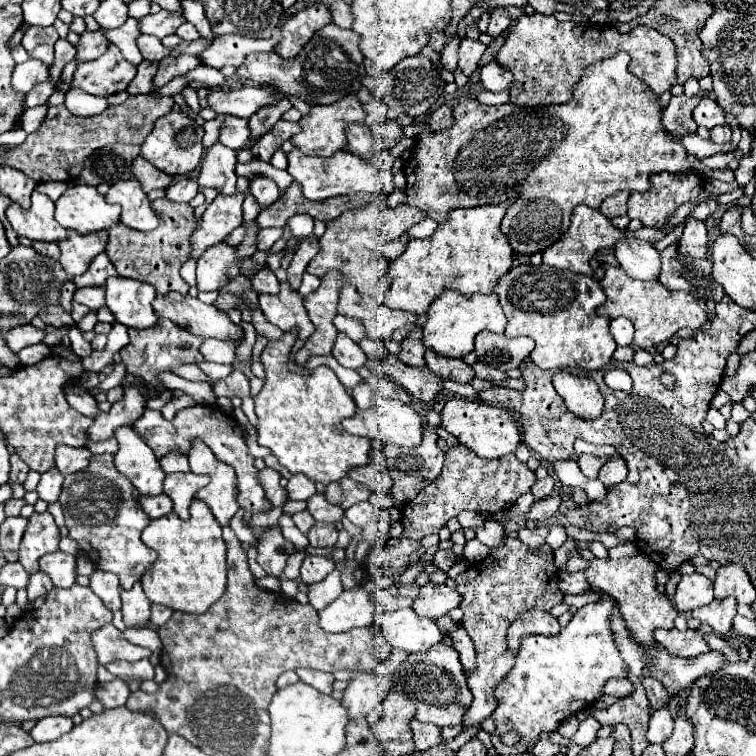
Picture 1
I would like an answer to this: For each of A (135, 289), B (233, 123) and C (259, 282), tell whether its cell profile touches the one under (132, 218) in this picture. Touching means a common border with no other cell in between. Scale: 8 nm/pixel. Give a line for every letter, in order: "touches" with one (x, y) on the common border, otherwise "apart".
A: apart
B: apart
C: apart

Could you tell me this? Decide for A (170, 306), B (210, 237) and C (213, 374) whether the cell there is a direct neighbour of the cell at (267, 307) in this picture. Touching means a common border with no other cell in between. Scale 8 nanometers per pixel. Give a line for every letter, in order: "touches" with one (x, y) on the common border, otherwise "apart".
A: apart
B: apart
C: apart

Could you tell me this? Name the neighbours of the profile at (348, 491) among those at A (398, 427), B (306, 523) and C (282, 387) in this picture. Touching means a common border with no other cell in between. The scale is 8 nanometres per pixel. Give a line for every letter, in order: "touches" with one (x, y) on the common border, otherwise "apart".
A: apart
B: apart
C: touches (335, 480)

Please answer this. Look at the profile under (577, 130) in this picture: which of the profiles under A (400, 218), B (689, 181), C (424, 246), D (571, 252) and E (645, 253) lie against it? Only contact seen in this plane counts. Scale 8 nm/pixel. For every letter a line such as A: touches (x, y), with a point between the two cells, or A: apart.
A: touches (415, 208)
B: touches (656, 173)
C: touches (502, 231)
D: touches (570, 222)
E: apart

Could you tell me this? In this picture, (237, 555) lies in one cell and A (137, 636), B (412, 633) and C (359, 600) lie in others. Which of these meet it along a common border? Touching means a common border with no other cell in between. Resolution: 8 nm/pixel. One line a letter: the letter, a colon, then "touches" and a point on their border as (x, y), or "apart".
A: touches (160, 640)
B: touches (387, 641)
C: touches (339, 632)

